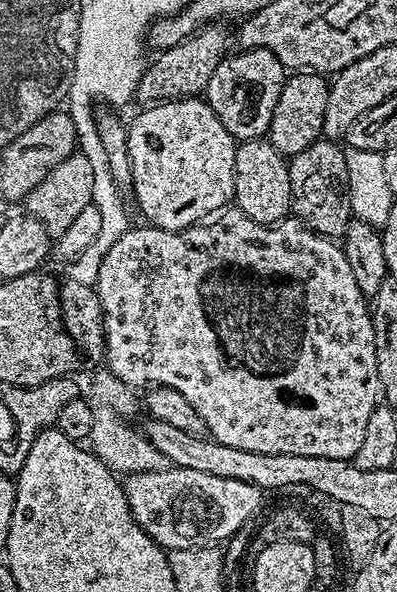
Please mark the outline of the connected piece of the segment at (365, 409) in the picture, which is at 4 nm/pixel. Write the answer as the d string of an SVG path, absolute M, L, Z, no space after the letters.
M225 209L213 221L210 227L199 222L181 231L164 231L152 225L133 225L123 232L102 257L95 290L105 320L104 362L107 370L131 389L156 385L183 393L191 409L195 409L195 413L199 413L204 421L206 432L223 445L231 445L231 449L247 449L251 453L299 453L299 457L331 457L352 461L355 453L359 453L359 445L363 445L367 421L379 405L381 382L379 365L375 365L375 329L371 303L360 292L342 248L326 235L316 235L296 217L286 217L280 223L268 224L251 221L251 217L242 211Z

